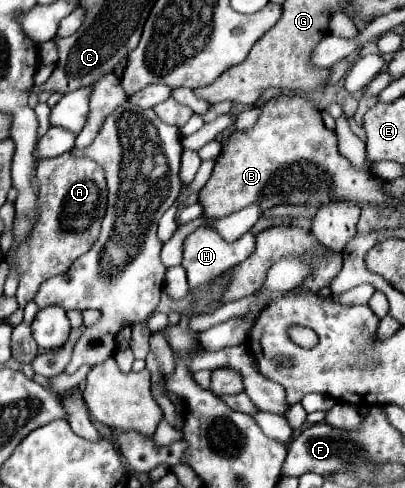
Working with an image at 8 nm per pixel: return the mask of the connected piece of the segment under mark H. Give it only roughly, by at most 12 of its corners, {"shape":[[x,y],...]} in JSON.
{"shape":[[197,228],[185,240],[189,288],[207,288],[255,250],[247,232],[227,244]]}

